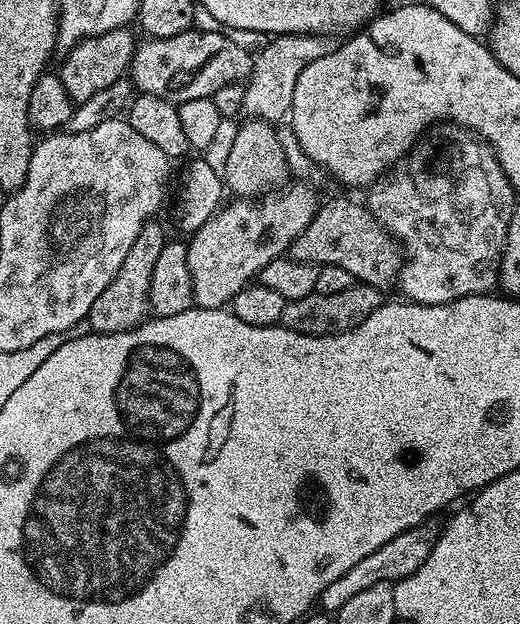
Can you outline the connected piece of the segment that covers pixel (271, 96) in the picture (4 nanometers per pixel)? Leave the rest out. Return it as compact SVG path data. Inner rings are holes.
M279 35L269 42L259 55L253 56L249 76L244 83L242 111L249 118L278 125L290 114L292 93L296 93L296 81L300 81L300 73L304 73L312 61L320 61L320 57L333 51L336 43L333 38L324 35Z

